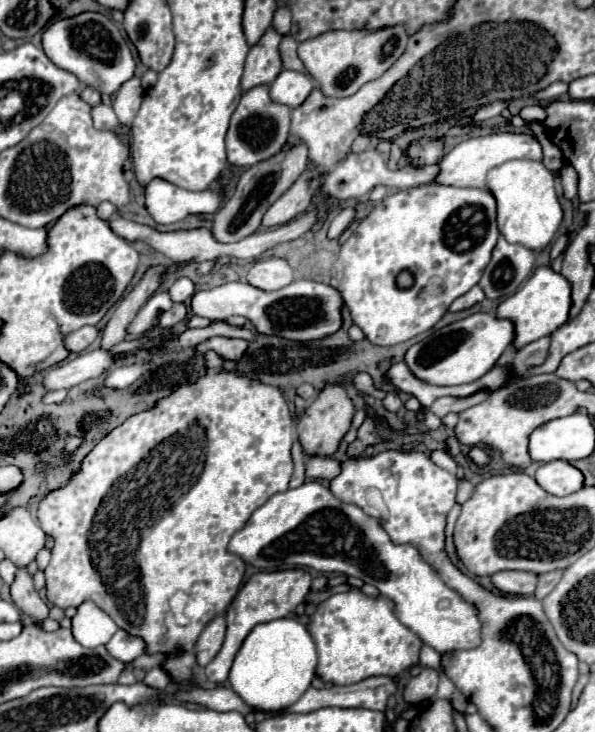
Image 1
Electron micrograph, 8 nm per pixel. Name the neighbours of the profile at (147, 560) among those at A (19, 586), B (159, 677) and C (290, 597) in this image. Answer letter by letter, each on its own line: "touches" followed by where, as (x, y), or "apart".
A: touches (46, 601)
B: touches (167, 673)
C: touches (232, 599)

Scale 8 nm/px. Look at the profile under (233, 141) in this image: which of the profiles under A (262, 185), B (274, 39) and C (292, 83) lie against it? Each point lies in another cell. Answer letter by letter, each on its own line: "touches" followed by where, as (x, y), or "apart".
A: touches (267, 158)
B: touches (255, 85)
C: touches (275, 100)

